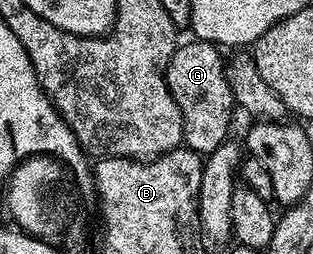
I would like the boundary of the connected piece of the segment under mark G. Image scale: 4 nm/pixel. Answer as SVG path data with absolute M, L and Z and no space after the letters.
M189 39L186 45L185 42L178 44L177 50L174 51L167 63L167 71L165 72L167 87L171 91L175 103L179 103L179 111L183 115L184 144L202 155L208 155L215 151L226 141L231 133L229 132L229 124L233 121L233 113L235 114L235 102L229 86L227 61L224 56L221 58L221 53L222 50L209 41Z

